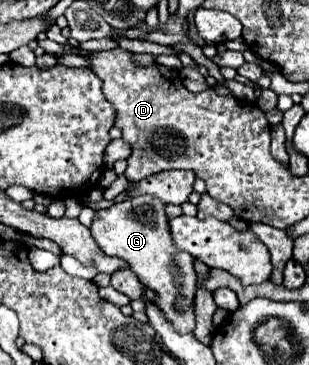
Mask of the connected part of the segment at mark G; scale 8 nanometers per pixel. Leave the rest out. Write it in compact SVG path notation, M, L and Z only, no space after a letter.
M136 195L130 197L122 203L114 203L108 209L96 211L94 221L92 221L92 237L96 239L96 243L100 245L100 249L104 253L110 253L112 257L120 257L124 259L130 267L138 267L138 281L140 285L144 285L146 289L156 293L156 307L162 309L164 317L168 317L168 321L174 325L174 329L178 333L192 333L194 325L196 325L196 317L194 317L194 295L196 295L196 271L194 271L194 257L190 253L184 253L182 249L178 249L170 237L170 229L168 229L168 217L164 211L166 203L160 201L158 197L152 195Z

